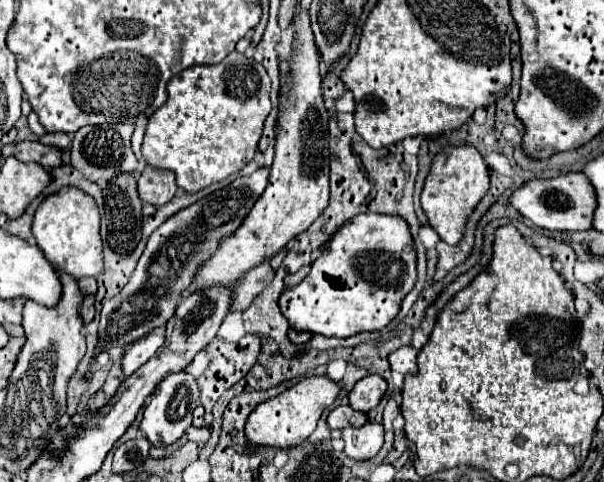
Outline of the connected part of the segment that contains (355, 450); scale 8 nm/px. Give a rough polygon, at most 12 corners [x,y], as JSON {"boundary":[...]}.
{"boundary":[[372,421],[342,429],[348,457],[372,459],[384,445],[384,427]]}

